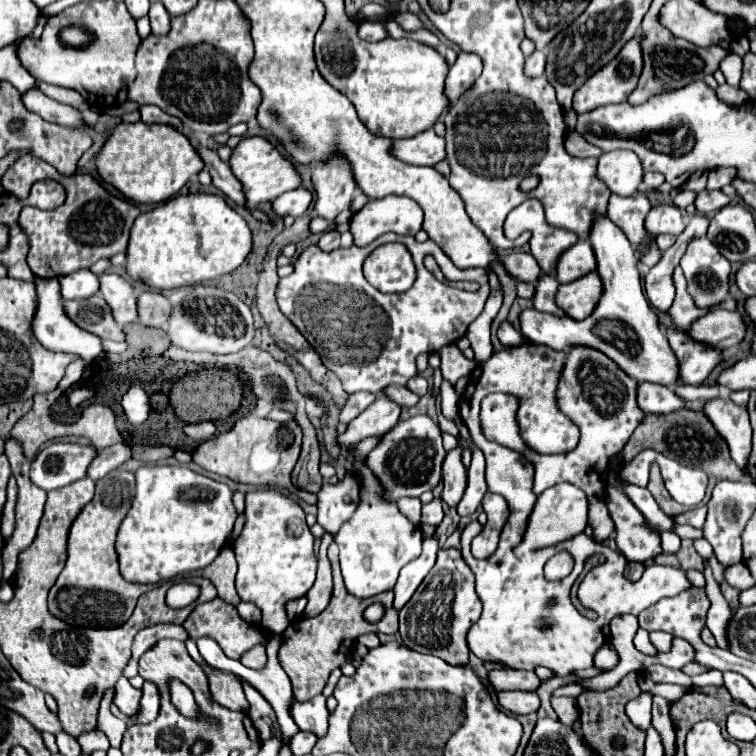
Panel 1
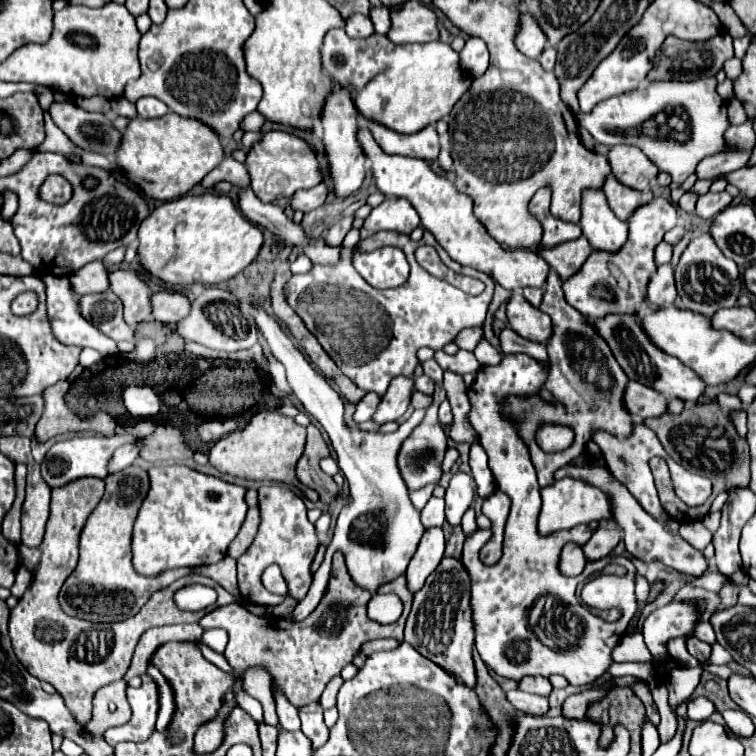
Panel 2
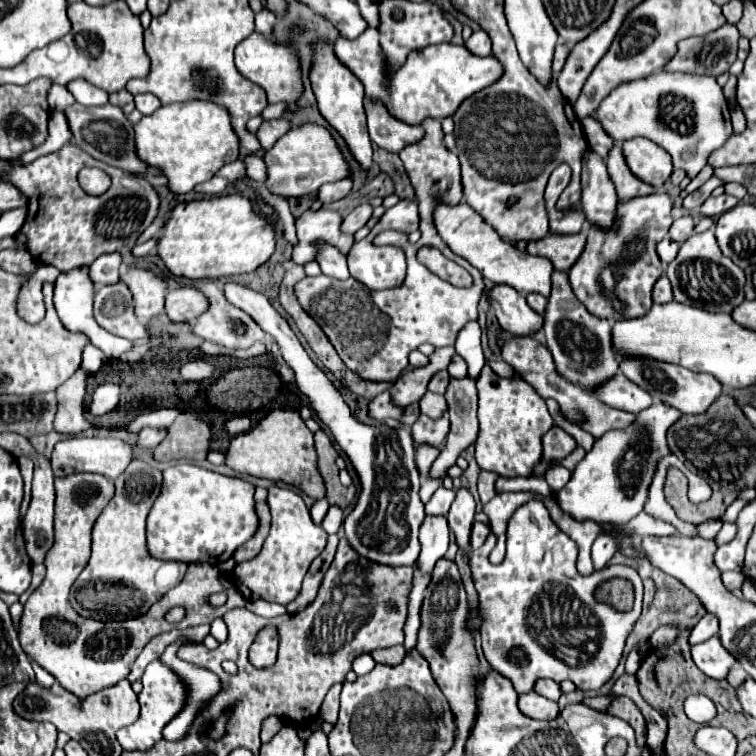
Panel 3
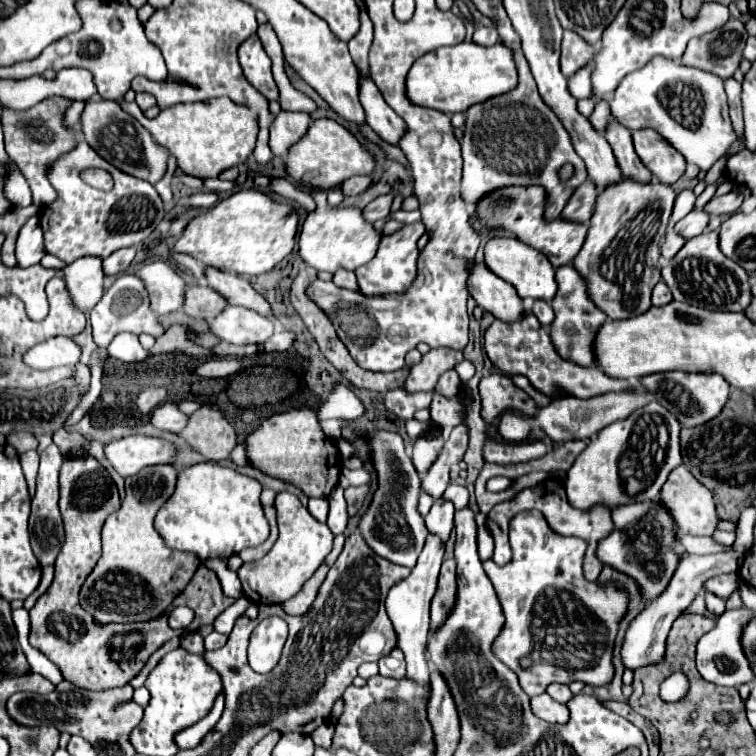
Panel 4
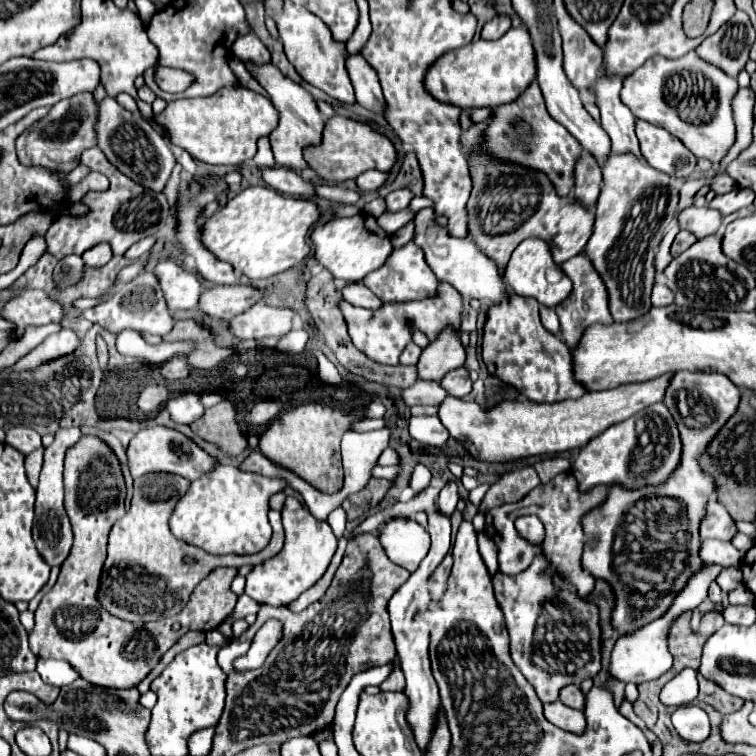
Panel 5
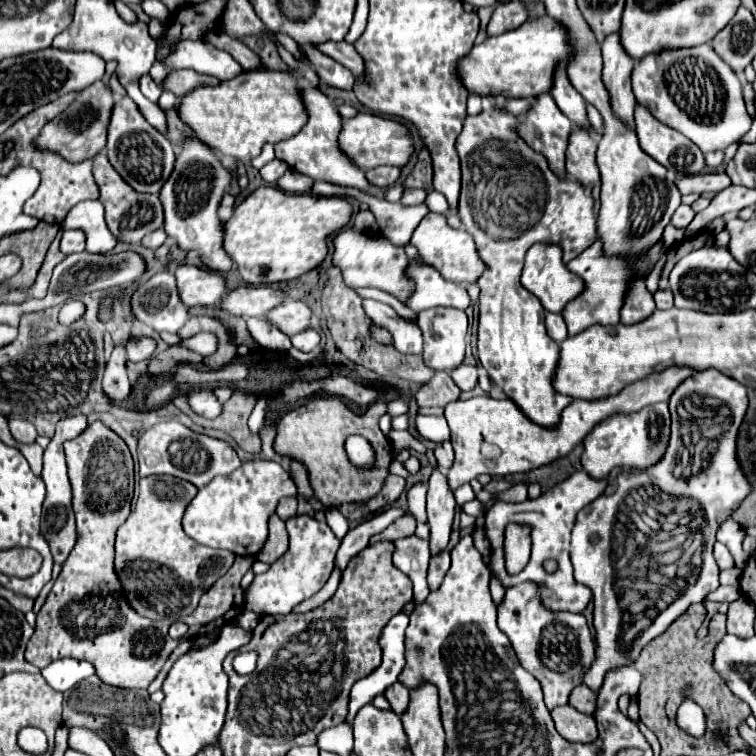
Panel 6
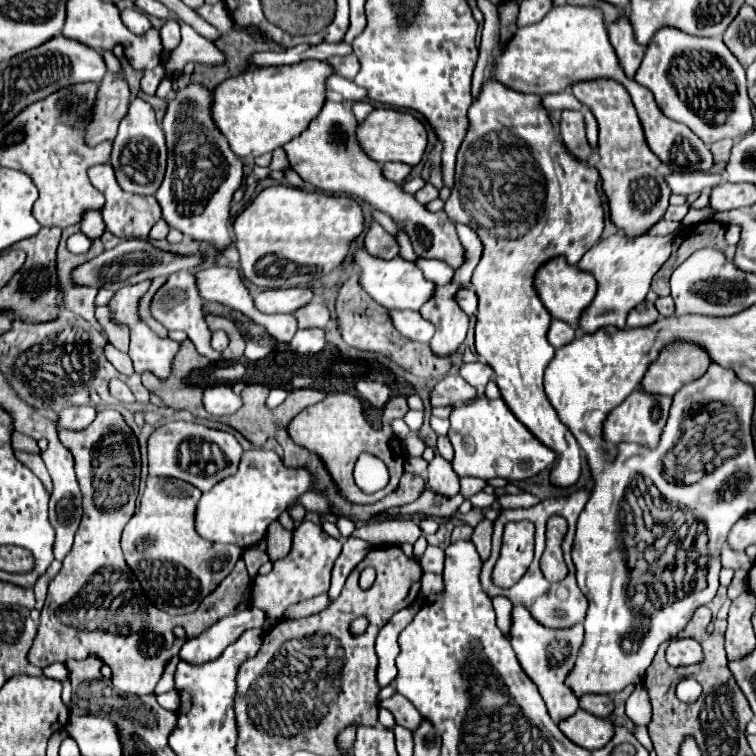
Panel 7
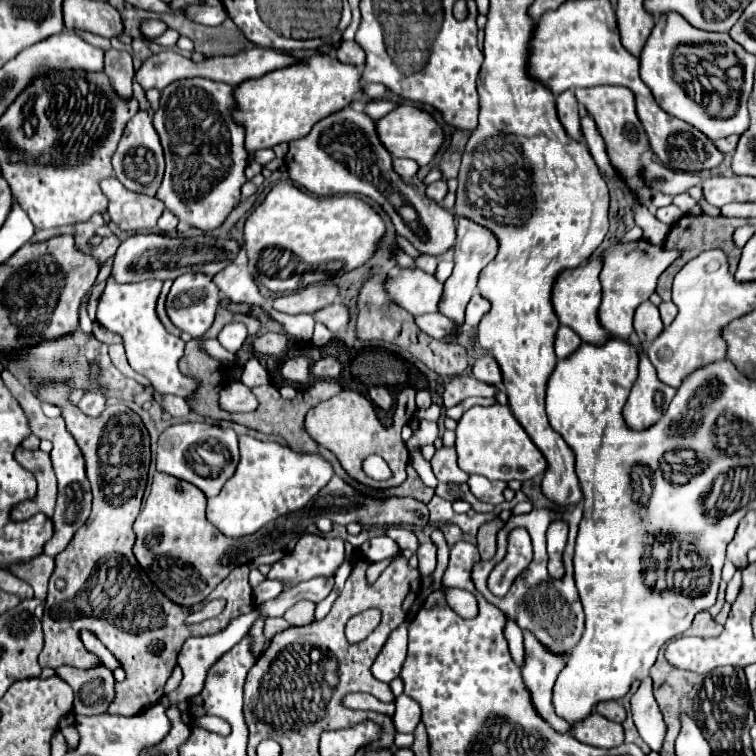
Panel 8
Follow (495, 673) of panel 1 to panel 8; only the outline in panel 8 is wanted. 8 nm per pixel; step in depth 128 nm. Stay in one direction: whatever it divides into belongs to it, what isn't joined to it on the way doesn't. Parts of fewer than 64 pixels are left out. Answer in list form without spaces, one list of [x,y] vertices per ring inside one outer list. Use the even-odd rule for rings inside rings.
[[[612,700],[612,702],[598,702],[596,704],[596,712],[602,714],[604,718],[612,720],[612,722],[622,722],[626,718],[626,710],[616,700]]]

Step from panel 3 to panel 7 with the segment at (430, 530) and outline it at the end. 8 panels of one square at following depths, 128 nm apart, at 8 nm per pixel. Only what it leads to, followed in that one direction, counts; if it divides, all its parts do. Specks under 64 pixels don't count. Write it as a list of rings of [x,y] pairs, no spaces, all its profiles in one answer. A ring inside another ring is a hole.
[[[674,342],[666,346],[660,358],[648,368],[640,388],[646,394],[660,394],[660,396],[674,396],[680,386],[700,378],[710,366],[708,354],[688,342]],[[478,398],[478,400],[470,400],[462,406],[456,406],[450,414],[448,438],[456,452],[456,456],[452,460],[452,468],[456,470],[458,476],[474,476],[474,478],[484,478],[484,480],[496,477],[506,480],[526,480],[526,478],[536,476],[538,472],[542,472],[556,460],[556,452],[548,450],[548,446],[544,446],[534,434],[530,434],[530,430],[526,426],[522,426],[522,422],[510,412],[510,408],[506,406],[506,402],[502,398],[498,398],[498,400]]]

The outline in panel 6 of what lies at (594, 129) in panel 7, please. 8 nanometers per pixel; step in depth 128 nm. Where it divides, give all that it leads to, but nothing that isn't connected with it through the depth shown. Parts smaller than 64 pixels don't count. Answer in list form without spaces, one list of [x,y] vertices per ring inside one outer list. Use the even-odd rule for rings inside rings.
[[[591,104],[587,105],[587,116],[588,120],[592,126],[592,128],[598,130],[599,133],[601,133],[601,129],[604,130],[604,120],[602,120],[602,117],[598,110]]]

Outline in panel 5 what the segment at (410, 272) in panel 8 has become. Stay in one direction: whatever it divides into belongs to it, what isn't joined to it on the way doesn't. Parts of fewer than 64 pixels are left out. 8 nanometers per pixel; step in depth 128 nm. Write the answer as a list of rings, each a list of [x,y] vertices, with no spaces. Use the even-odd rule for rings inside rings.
[[[356,214],[350,218],[334,218],[324,224],[316,224],[310,232],[312,248],[314,248],[314,258],[328,268],[328,272],[334,278],[342,280],[362,280],[368,272],[380,268],[386,258],[392,252],[390,244],[390,234],[386,234],[378,224],[376,218],[370,214]]]

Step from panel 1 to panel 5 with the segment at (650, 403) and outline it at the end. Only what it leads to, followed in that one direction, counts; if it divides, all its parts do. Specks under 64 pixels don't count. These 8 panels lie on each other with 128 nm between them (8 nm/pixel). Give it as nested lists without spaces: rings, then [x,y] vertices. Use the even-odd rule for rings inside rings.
[[[510,294],[510,298],[500,306],[490,306],[488,320],[484,326],[484,338],[482,338],[482,358],[488,366],[488,372],[498,376],[504,384],[518,388],[532,402],[560,402],[568,398],[580,398],[588,390],[584,384],[572,378],[572,350],[560,338],[556,338],[556,334],[548,332],[542,326],[538,316],[538,306],[540,304],[536,300],[520,298],[516,294]]]

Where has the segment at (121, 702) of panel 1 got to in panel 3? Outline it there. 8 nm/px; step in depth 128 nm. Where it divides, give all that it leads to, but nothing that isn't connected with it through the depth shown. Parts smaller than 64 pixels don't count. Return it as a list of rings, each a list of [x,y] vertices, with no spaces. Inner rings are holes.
[[[154,660],[152,664],[148,664],[148,668],[142,676],[142,684],[144,684],[144,688],[138,694],[140,718],[132,726],[120,728],[116,732],[116,738],[118,738],[118,742],[124,750],[148,750],[148,748],[152,748],[162,738],[162,728],[180,712],[180,708],[184,704],[184,686],[182,686],[182,682],[160,660]]]

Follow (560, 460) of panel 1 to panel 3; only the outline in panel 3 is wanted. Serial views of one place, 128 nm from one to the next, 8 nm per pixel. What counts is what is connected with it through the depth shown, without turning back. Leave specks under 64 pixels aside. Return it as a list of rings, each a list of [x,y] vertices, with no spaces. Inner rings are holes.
[[[552,272],[552,294],[544,312],[544,338],[554,356],[556,370],[568,378],[568,382],[592,392],[592,386],[608,382],[618,372],[618,360],[612,346],[612,332],[608,320],[592,316],[572,294],[566,272]],[[552,426],[542,438],[542,460],[560,462],[568,454],[572,454],[574,448],[576,448],[576,440],[568,432],[562,432],[562,428]],[[612,536],[596,538],[596,542],[592,544],[592,562],[594,562],[596,570],[604,568],[616,550],[618,550],[618,542]]]

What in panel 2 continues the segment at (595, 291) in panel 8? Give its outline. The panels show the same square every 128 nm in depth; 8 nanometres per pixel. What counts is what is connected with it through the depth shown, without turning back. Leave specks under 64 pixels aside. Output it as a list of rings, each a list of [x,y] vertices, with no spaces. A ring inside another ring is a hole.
[[[360,124],[356,138],[360,142],[360,148],[364,150],[364,156],[372,162],[372,178],[376,182],[376,188],[384,196],[402,196],[408,202],[412,202],[412,206],[420,214],[422,228],[434,234],[438,244],[448,252],[452,260],[492,276],[502,288],[508,290],[518,290],[526,286],[534,288],[544,286],[550,266],[532,250],[508,250],[502,248],[498,242],[494,242],[492,236],[486,232],[486,228],[474,218],[472,200],[466,194],[460,194],[450,180],[440,178],[422,160],[384,154],[376,144],[376,140],[372,138],[368,126],[364,124]]]

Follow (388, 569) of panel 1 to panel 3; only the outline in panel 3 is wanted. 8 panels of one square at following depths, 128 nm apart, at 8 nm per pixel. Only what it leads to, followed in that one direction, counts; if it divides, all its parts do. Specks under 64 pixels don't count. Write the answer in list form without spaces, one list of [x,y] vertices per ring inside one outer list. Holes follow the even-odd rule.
[[[230,282],[224,286],[224,296],[228,298],[228,302],[250,314],[256,324],[274,338],[284,362],[294,370],[298,390],[310,400],[310,406],[316,412],[318,420],[328,426],[334,442],[340,446],[340,450],[346,454],[352,468],[356,470],[360,480],[360,492],[354,508],[342,524],[348,544],[356,550],[356,554],[376,564],[412,566],[420,552],[418,530],[424,522],[424,504],[418,496],[420,474],[414,464],[414,440],[410,430],[390,430],[386,426],[360,424],[356,418],[352,418],[350,408],[338,388],[332,384],[326,372],[310,360],[288,322],[272,308],[270,300],[264,294]],[[384,466],[394,466],[394,474],[388,474]]]

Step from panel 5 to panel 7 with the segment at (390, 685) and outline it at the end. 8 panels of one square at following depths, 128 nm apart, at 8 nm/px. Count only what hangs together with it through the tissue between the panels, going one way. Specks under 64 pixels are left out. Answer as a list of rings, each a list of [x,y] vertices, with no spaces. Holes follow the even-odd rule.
[[[394,694],[392,698],[388,698],[388,700],[382,700],[380,702],[380,706],[382,708],[388,708],[392,714],[394,714],[394,718],[396,718],[396,724],[400,724],[400,726],[404,726],[404,728],[408,728],[408,730],[414,730],[418,724],[420,724],[420,712],[412,706],[412,702],[408,702],[408,698],[404,698],[402,694]]]

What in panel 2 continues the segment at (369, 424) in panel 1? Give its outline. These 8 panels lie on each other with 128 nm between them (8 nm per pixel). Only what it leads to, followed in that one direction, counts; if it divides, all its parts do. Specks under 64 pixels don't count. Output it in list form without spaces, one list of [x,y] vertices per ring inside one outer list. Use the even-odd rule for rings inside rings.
[[[396,378],[390,382],[386,394],[380,400],[380,406],[376,408],[372,420],[382,426],[386,422],[394,422],[400,420],[404,416],[404,412],[410,406],[410,394],[414,392],[414,382],[412,378]]]

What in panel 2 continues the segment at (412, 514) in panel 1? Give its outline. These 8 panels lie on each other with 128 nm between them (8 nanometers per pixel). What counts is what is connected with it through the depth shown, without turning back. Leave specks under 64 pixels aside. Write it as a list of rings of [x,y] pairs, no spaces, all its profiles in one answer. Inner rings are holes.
[[[428,484],[424,486],[424,488],[420,488],[418,492],[410,492],[410,502],[412,502],[412,506],[414,506],[416,510],[422,510],[422,508],[424,508],[424,504],[430,500],[430,496],[432,496],[436,485],[437,484]]]

